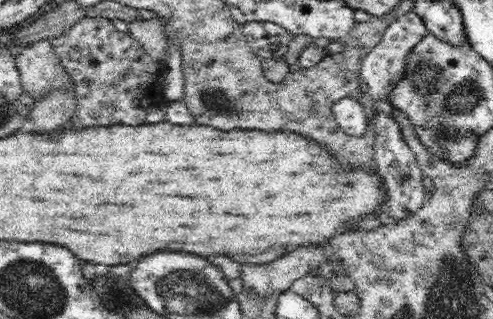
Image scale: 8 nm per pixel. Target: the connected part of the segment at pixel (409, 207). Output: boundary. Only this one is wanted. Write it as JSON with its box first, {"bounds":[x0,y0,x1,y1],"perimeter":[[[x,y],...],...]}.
{"bounds":[374,112,427,223],"perimeter":[[[376,112],[374,118],[376,128],[375,140],[375,164],[381,170],[379,174],[383,176],[385,186],[389,188],[389,210],[396,218],[397,223],[404,218],[409,218],[409,215],[415,214],[424,203],[427,194],[423,185],[422,170],[418,165],[415,153],[409,149],[406,140],[403,138],[401,127],[394,119],[393,115],[387,115],[383,112]]]}

